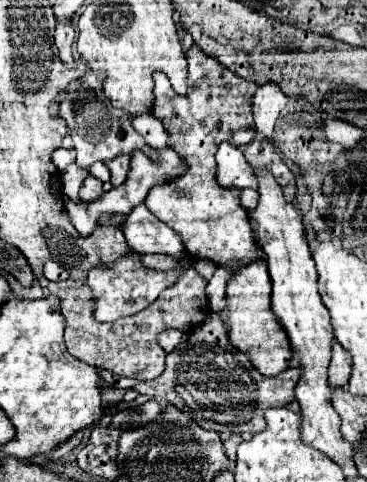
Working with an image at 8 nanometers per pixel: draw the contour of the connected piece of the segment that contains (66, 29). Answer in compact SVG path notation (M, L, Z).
M58 24L56 26L56 36L54 36L54 44L58 48L60 60L66 68L74 68L76 62L72 58L72 42L74 42L74 28L68 24Z

